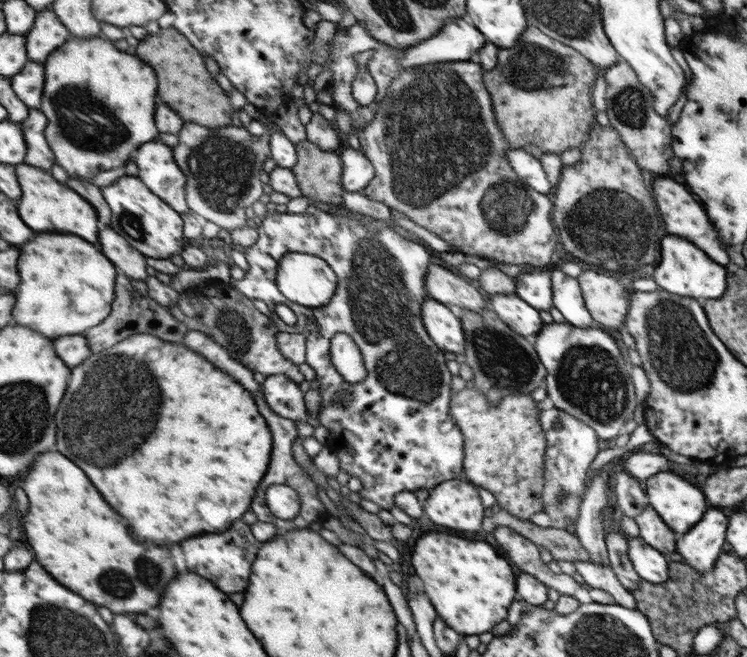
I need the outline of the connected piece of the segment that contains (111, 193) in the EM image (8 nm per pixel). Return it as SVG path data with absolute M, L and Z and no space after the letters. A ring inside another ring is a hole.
M123 176L115 184L102 188L102 194L109 206L113 208L113 229L121 232L147 258L167 259L172 254L178 254L185 246L181 234L181 218L176 209L161 201L152 193L137 176Z

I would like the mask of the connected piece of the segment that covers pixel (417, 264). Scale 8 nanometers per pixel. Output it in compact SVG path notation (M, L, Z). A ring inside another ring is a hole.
M316 209L313 214L299 213L299 214L289 214L289 213L269 213L268 211L263 216L263 219L256 220L257 222L257 239L255 242L248 247L244 247L244 257L246 258L248 268L244 272L244 277L240 280L229 279L227 282L231 287L237 289L237 292L243 293L249 299L261 300L267 305L269 309L269 317L273 320L276 327L281 327L281 331L289 334L297 334L302 332L303 326L306 322L312 321L316 324L317 330L308 333L304 339L304 356L305 364L308 364L314 370L314 378L319 381L319 386L316 388L319 392L319 408L317 411L317 420L323 428L329 430L329 447L335 456L337 456L339 461L339 468L344 472L349 474L349 477L357 478L361 482L361 489L358 491L360 500L369 500L373 504L377 504L379 508L389 511L389 509L394 506L394 496L400 494L401 491L414 491L419 490L419 488L425 488L430 490L443 482L443 480L451 480L451 478L457 478L461 474L461 458L463 458L463 452L461 452L461 434L457 430L457 426L451 422L451 416L449 416L449 378L451 374L447 372L445 368L445 358L443 354L439 352L439 348L431 342L429 334L425 332L425 328L421 326L421 318L419 318L419 304L421 300L426 298L425 288L423 288L423 274L425 274L425 269L429 265L429 252L415 244L415 242L409 242L405 238L401 238L395 230L391 230L391 224L389 222L383 222L381 220L363 219L358 217L357 219L351 220L351 218L345 218L344 216L333 216L331 213L320 211ZM290 252L302 252L308 255L321 257L326 261L331 267L332 271L336 273L336 279L339 281L339 286L336 288L335 294L332 296L331 302L325 304L324 306L318 308L307 308L284 298L284 295L276 287L276 272L279 269L279 262L283 256L289 254ZM276 304L283 304L287 308L291 309L295 315L296 322L287 326L284 324L275 314L274 308ZM339 332L349 335L359 348L361 352L361 358L363 360L363 366L366 370L366 376L361 379L358 383L346 383L343 377L337 373L335 367L331 364L329 358L329 339ZM339 393L351 393L351 402L347 406L341 406L339 404Z

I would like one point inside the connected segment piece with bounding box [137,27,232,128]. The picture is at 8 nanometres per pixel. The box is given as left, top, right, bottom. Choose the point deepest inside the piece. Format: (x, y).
(187, 88)

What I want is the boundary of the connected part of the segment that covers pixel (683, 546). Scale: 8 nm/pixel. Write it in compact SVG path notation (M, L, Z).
M711 507L707 512L704 512L700 522L677 539L676 552L683 558L681 562L687 564L689 568L697 570L699 574L711 571L722 554L721 546L727 537L727 528L728 518L719 509Z

